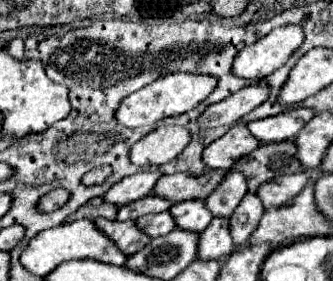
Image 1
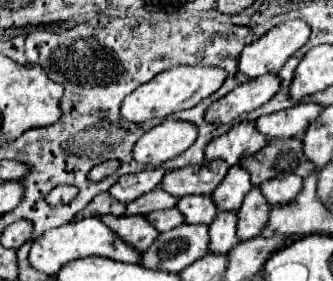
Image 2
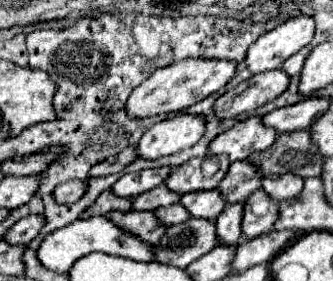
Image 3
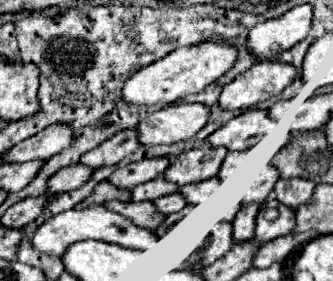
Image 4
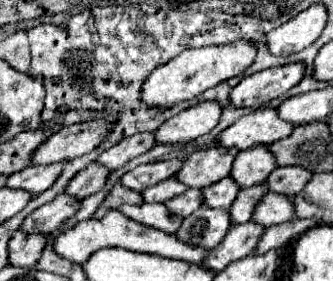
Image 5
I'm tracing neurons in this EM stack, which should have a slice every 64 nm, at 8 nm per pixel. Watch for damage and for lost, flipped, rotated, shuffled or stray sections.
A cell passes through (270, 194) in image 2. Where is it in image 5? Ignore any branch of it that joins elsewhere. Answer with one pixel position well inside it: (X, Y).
(290, 181)

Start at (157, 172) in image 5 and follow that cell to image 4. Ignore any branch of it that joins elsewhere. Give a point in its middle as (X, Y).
(138, 174)

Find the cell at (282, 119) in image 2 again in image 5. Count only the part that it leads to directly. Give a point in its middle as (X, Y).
(313, 108)

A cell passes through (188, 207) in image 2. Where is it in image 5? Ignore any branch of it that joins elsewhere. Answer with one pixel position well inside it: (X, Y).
(221, 196)

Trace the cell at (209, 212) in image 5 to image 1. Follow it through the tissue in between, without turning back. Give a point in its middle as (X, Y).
(164, 259)

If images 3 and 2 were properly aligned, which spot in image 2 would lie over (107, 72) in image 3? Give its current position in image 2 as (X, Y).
(107, 72)

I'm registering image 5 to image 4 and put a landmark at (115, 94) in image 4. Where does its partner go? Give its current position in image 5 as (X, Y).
(125, 103)

